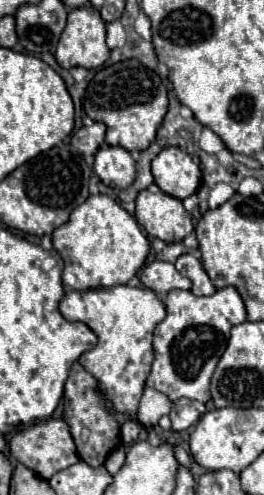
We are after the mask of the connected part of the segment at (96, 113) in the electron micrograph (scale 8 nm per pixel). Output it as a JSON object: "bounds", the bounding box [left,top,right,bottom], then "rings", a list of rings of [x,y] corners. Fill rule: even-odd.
{"bounds":[83,59,167,151],"rings":[[[137,59],[119,61],[115,65],[99,69],[89,81],[83,99],[85,113],[93,121],[101,121],[107,125],[105,143],[123,147],[127,151],[143,151],[153,143],[167,107],[167,89],[161,83],[159,75]]]}

